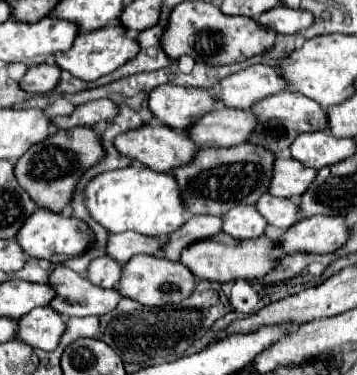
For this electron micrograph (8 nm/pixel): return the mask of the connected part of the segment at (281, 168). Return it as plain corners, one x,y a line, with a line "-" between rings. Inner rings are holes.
282,156
274,158
272,172
274,174
270,180
268,194
278,198
290,198
290,200
298,200
300,194
308,188
308,184
312,184
316,176
316,170
304,168
300,162
292,158
282,158
-
294,192
300,192
300,194
294,194

